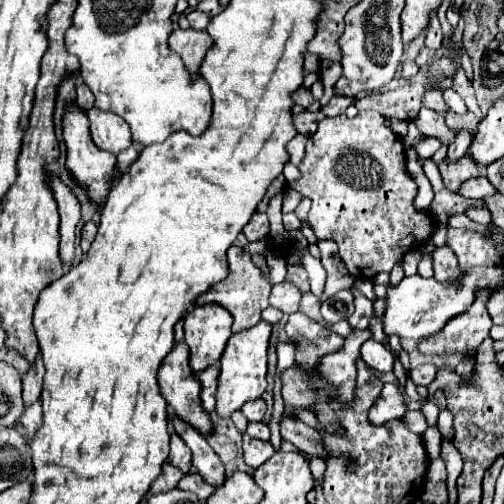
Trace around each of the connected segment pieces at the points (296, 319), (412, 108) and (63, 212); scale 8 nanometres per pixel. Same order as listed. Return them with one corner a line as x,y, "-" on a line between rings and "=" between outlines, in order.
302,313
290,315
290,341
296,347
296,365
310,371
326,353
342,349
344,337
330,333
322,323
308,319
=
416,79
410,85
392,89
392,91
382,91
382,93
372,93
366,95
362,99
356,99
356,109
374,109
380,115
384,115
386,119
414,119
418,115
418,111
422,109
422,97
426,93
428,85
424,83
424,79
=
56,177
50,179
50,187
54,189
54,199
60,211
60,259
64,265
74,261
74,239
76,239
76,223
80,221
80,205
74,193

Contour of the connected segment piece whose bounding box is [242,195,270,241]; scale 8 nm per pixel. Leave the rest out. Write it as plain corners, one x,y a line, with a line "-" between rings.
268,195
258,203
258,209
254,211
254,217
246,223
246,227
242,229
242,233
246,235
248,241
260,241
260,239
268,239
270,235
270,225
268,225
268,217
266,217
266,209
268,209

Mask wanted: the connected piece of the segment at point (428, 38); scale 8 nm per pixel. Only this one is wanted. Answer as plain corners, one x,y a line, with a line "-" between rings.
430,13
430,21
426,27
426,35
424,35
424,45
430,49
442,47
442,29
440,29
440,21
438,21
436,13

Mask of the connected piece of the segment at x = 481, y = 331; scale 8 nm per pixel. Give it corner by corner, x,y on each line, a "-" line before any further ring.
478,293
478,299
470,307
468,313
462,313
446,323
446,327
428,339
420,341
420,351
424,355
434,353
460,353
466,355
480,347
480,343
488,337
492,327
492,319
486,311
486,301
490,293

